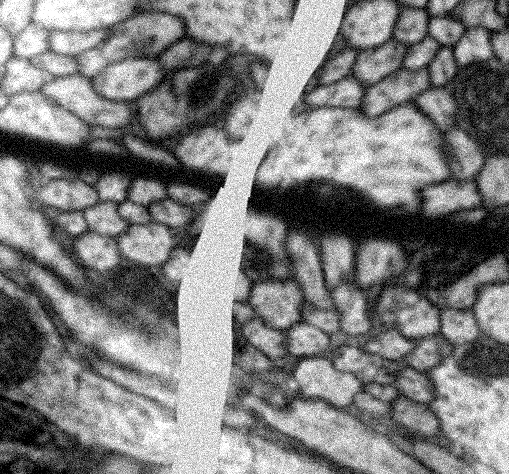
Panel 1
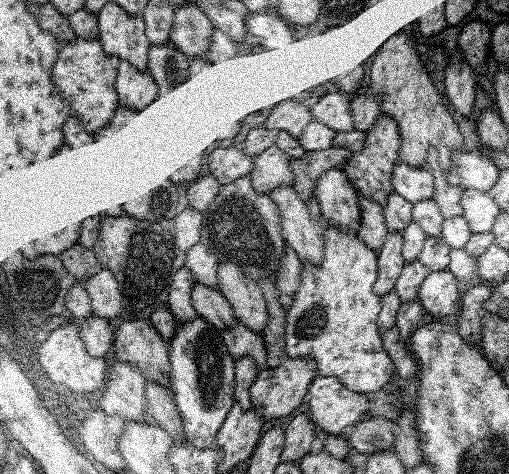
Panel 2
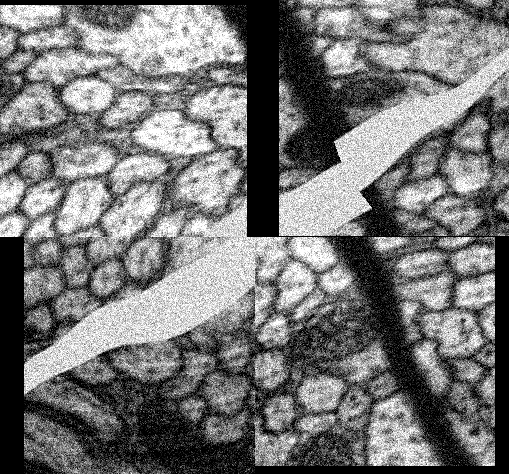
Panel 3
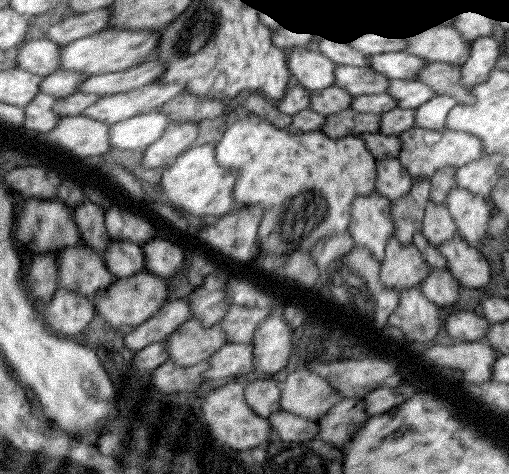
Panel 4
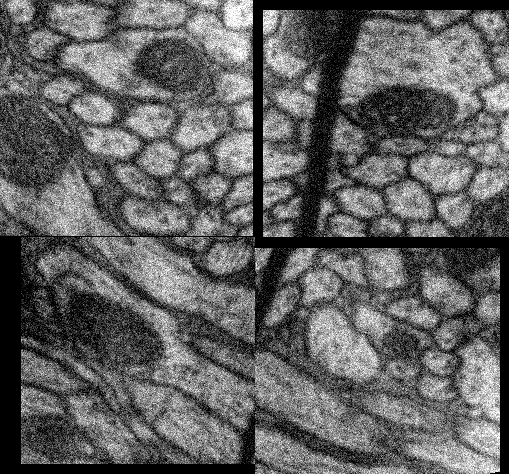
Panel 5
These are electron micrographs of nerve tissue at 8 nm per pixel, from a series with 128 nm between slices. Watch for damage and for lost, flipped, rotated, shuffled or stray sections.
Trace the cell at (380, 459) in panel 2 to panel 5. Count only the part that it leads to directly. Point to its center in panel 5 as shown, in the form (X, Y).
(241, 12)

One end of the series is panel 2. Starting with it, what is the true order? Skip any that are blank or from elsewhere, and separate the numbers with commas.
2, 4, 3, 1, 5

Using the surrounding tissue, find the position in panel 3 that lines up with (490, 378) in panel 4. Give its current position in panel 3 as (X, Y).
(435, 308)

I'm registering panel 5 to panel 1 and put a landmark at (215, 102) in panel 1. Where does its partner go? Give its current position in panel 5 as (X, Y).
(313, 43)

